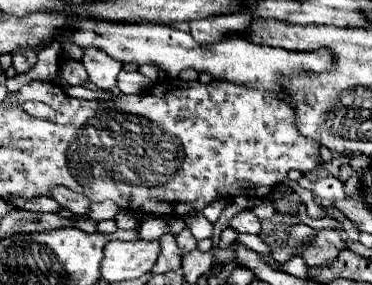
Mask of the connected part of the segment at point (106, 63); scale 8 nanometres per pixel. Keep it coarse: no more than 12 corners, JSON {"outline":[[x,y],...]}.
{"outline":[[95,46],[85,48],[81,62],[89,80],[105,90],[115,88],[123,68]]}

